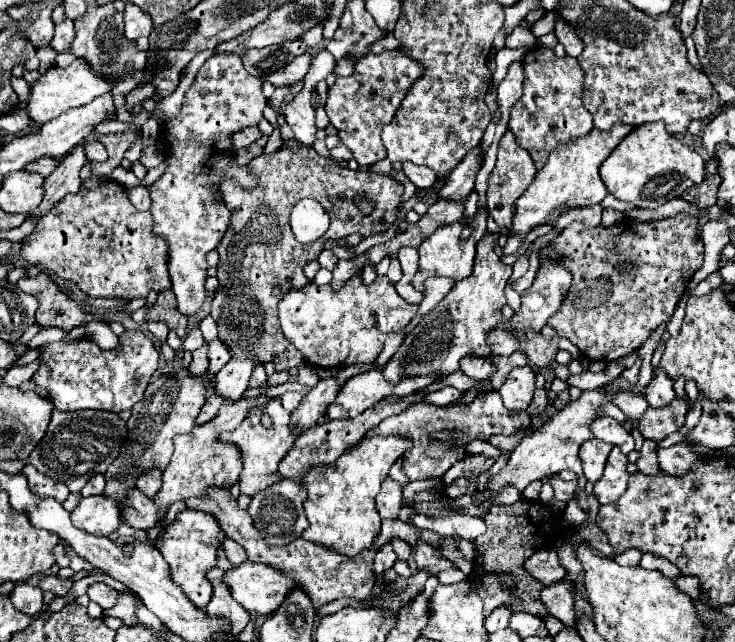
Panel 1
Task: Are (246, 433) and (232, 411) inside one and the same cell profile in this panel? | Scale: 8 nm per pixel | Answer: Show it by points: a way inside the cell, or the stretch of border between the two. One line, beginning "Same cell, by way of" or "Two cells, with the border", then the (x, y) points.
Two cells, with the border (242, 461), (238, 448), (219, 442), (218, 437), (222, 433), (233, 432), (235, 428), (239, 427), (239, 424), (243, 423), (243, 420), (248, 415)

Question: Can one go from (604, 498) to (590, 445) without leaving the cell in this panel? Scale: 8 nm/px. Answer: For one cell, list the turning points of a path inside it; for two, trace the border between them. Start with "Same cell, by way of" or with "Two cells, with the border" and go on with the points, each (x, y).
Two cells, with the border (594, 483), (599, 481), (600, 477), (603, 477), (607, 458), (614, 447)

